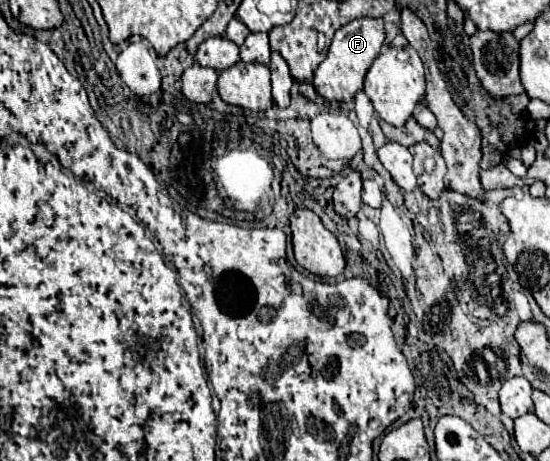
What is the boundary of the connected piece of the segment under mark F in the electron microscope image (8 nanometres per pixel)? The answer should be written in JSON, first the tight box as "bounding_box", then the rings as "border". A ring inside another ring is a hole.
{"bounding_box":[313,18,385,102],"border":[[[357,18],[345,26],[341,26],[333,42],[329,46],[327,58],[319,64],[315,70],[313,86],[315,90],[325,98],[325,100],[341,100],[349,102],[357,90],[363,90],[365,74],[371,68],[373,60],[379,56],[381,46],[385,42],[385,28],[383,28],[383,18]]]}

